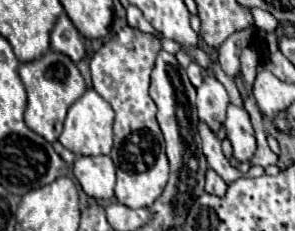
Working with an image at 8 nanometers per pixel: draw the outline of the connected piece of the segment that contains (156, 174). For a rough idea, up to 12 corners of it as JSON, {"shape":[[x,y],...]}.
{"shape":[[125,26],[91,58],[115,112],[117,202],[147,208],[169,176],[149,96],[161,40]]}

